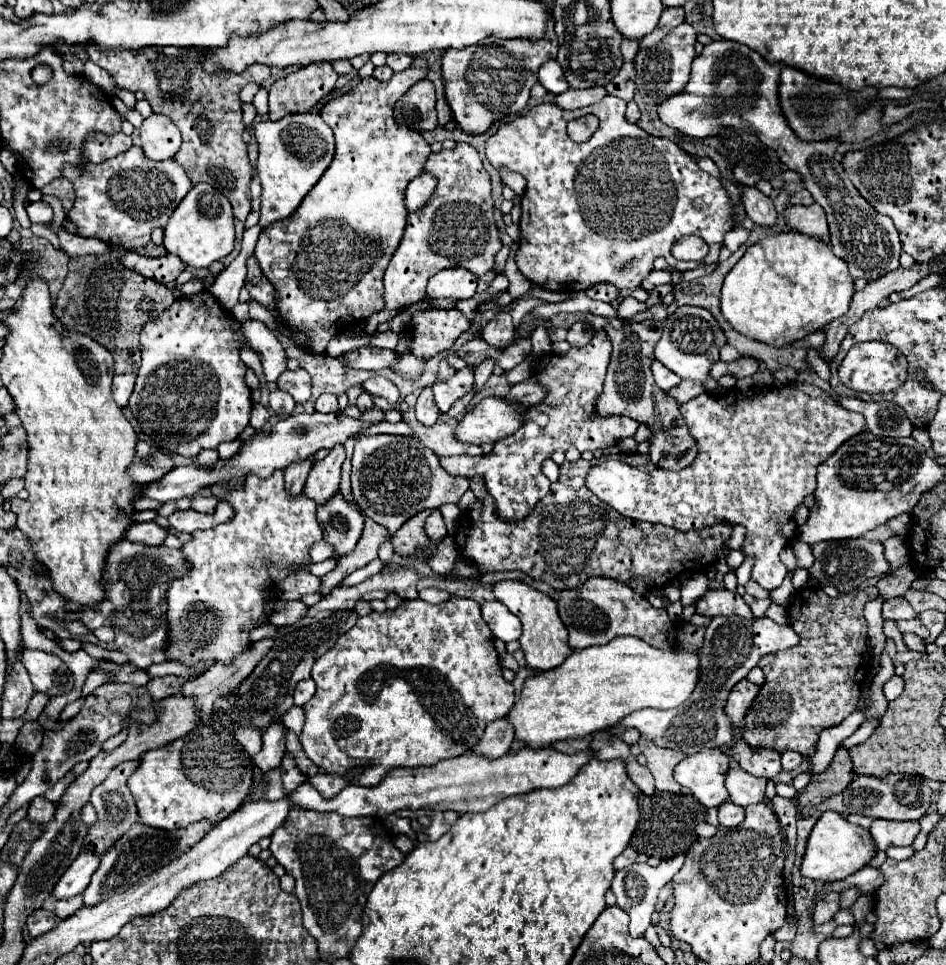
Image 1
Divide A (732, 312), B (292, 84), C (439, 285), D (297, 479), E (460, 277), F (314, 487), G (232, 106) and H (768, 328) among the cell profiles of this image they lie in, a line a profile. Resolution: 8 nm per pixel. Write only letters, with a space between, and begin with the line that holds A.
A H
B
C E
D
F
G

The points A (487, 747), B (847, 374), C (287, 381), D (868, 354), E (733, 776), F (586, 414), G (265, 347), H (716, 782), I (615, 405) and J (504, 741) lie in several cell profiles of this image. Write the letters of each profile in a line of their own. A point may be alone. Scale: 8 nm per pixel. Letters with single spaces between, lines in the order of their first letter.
A J
B D
C
E
F
G
H
I

